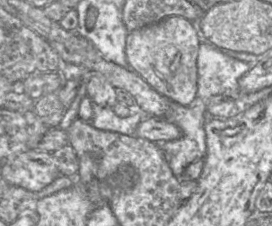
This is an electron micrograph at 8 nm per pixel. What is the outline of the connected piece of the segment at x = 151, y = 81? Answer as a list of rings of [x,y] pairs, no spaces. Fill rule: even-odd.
[[[170,16],[129,32],[125,54],[129,67],[153,89],[180,105],[189,105],[197,93],[197,56],[200,40],[189,20]]]

